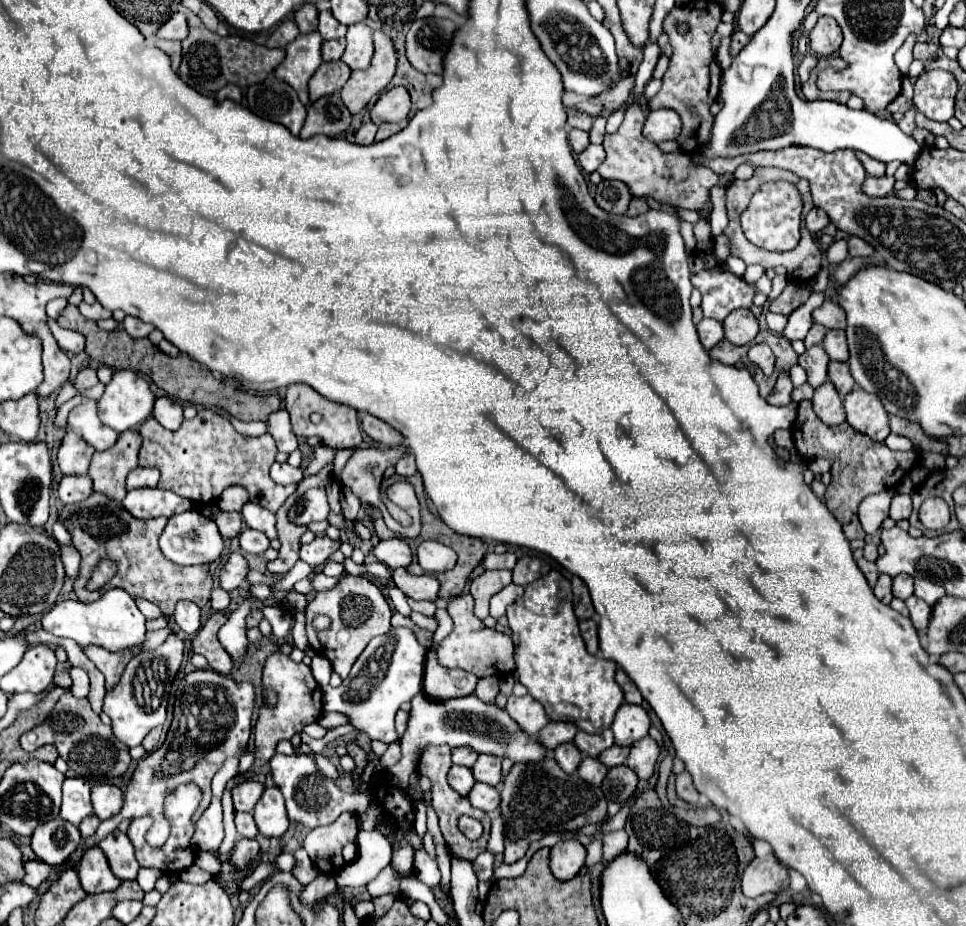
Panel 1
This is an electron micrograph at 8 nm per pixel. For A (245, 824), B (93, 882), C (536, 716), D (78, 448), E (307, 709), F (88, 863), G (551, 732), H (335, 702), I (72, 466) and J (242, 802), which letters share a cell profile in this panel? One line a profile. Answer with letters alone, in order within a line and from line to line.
A
B F
C
D I
E
G
H
J

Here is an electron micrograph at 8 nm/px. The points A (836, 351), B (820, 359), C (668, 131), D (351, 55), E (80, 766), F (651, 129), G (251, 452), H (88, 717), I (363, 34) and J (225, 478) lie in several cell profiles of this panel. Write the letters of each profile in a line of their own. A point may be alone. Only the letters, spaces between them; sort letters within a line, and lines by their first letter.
A
B
C F
D I
E H
G J

